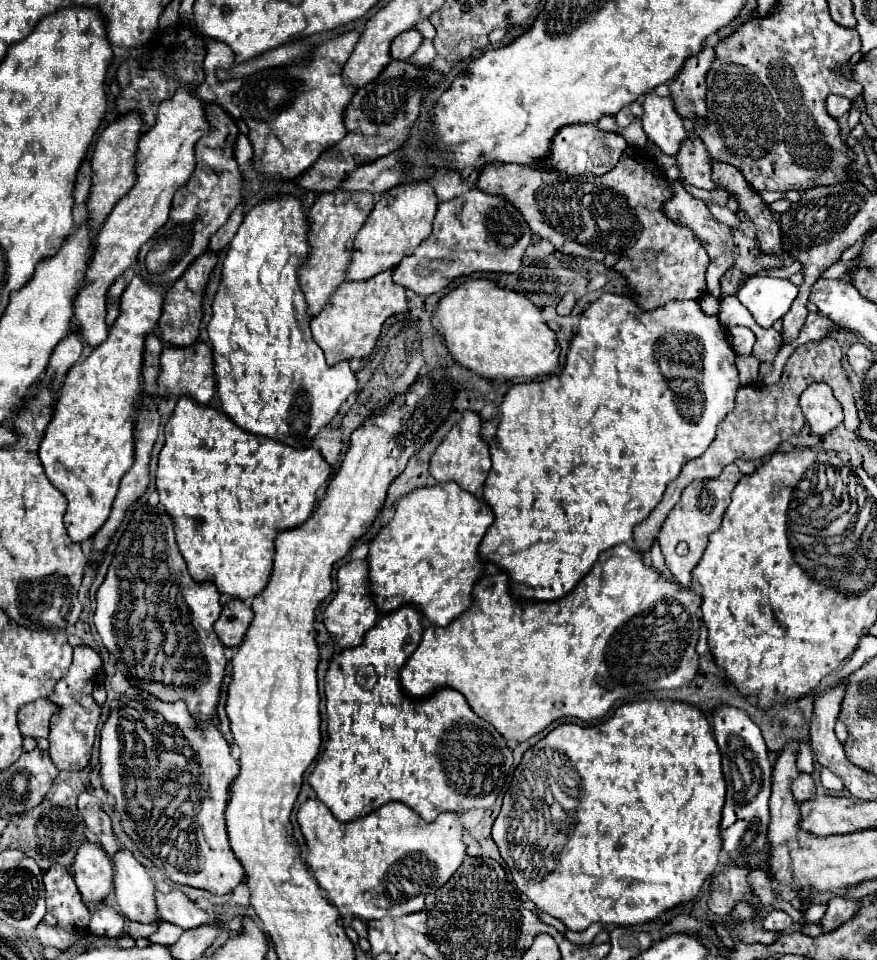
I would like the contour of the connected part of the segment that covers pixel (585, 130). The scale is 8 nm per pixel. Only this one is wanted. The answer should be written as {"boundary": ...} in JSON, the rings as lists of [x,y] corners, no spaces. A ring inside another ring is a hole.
{"boundary":[[[590,123],[568,125],[568,127],[562,127],[558,131],[558,135],[554,137],[552,155],[544,161],[542,167],[558,169],[558,171],[564,171],[568,175],[602,175],[618,163],[626,145],[628,143],[622,135],[612,133],[612,131],[602,131],[598,125],[590,125]]]}

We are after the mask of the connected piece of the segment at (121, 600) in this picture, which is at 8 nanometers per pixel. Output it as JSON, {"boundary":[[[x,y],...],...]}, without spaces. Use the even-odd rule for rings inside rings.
{"boundary":[[[140,513],[124,531],[108,575],[96,593],[94,625],[104,647],[118,657],[118,669],[144,693],[166,701],[186,701],[196,727],[216,717],[224,679],[224,645],[214,633],[220,593],[212,583],[196,585],[174,539],[166,513]]]}

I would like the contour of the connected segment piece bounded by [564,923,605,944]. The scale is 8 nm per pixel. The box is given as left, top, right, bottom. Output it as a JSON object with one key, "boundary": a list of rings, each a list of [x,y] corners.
{"boundary":[[[594,923],[586,931],[584,932],[574,932],[570,930],[566,930],[564,933],[565,937],[575,944],[590,944],[592,939],[605,927],[601,923]]]}

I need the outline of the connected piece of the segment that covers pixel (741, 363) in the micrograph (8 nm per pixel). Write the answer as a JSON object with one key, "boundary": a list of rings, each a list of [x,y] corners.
{"boundary":[[[736,355],[736,363],[738,363],[738,375],[740,375],[740,383],[742,385],[750,385],[758,379],[758,367],[760,361],[754,359],[754,355]]]}

